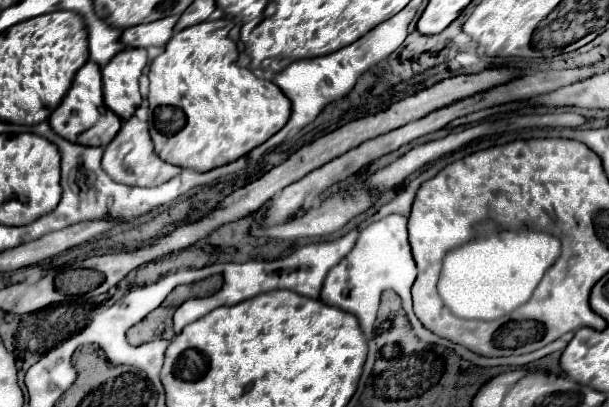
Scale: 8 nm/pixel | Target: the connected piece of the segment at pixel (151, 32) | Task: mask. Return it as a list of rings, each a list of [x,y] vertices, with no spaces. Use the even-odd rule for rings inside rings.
[[[165,17],[153,23],[145,23],[145,25],[137,25],[137,27],[129,27],[123,31],[121,41],[127,47],[163,47],[171,35],[173,35],[173,25],[177,23],[177,17]]]

